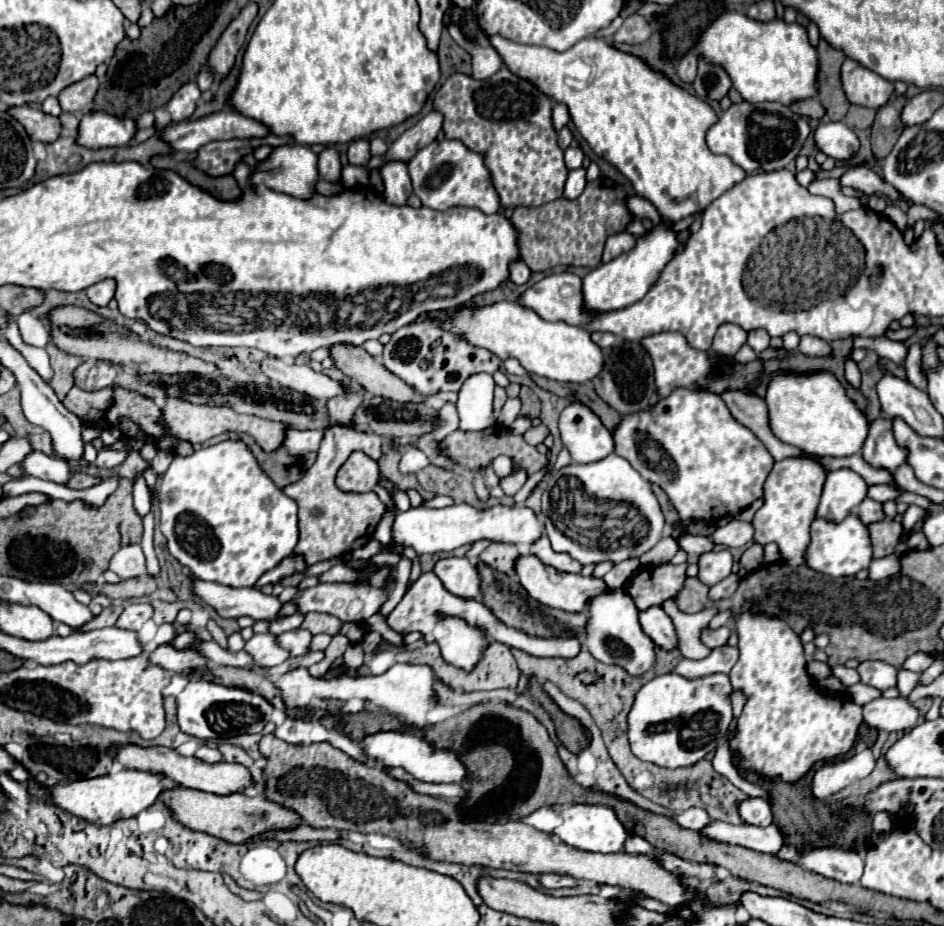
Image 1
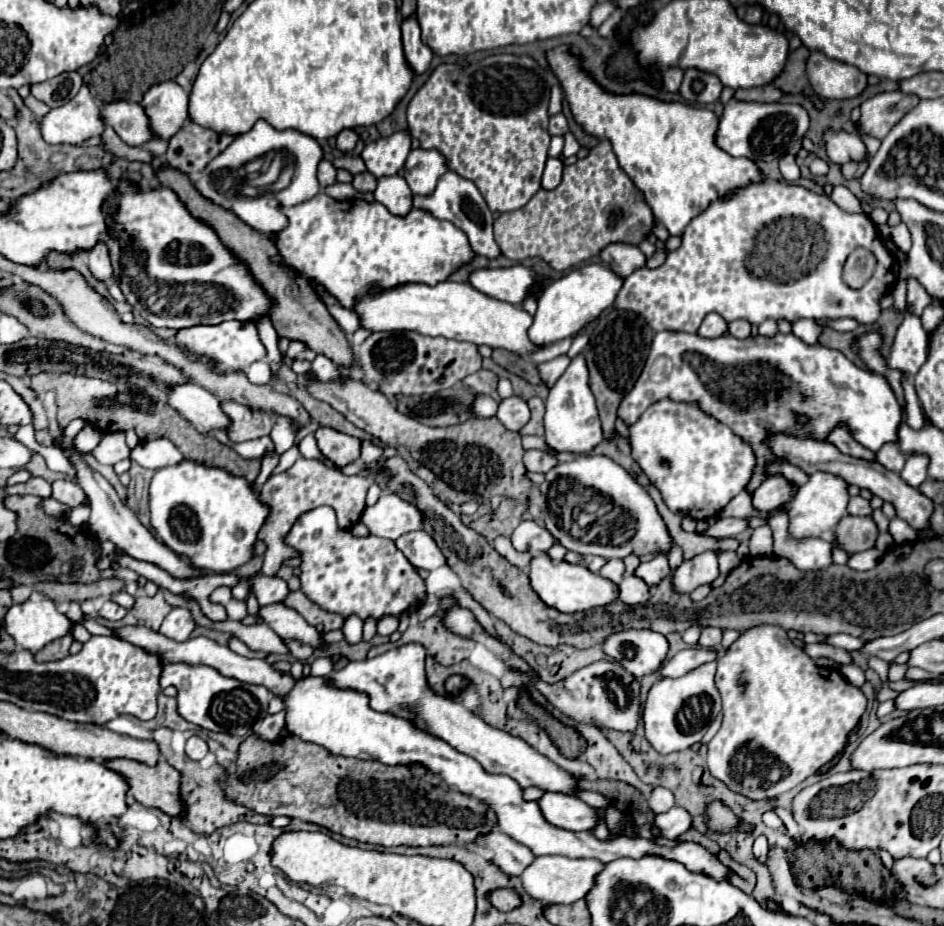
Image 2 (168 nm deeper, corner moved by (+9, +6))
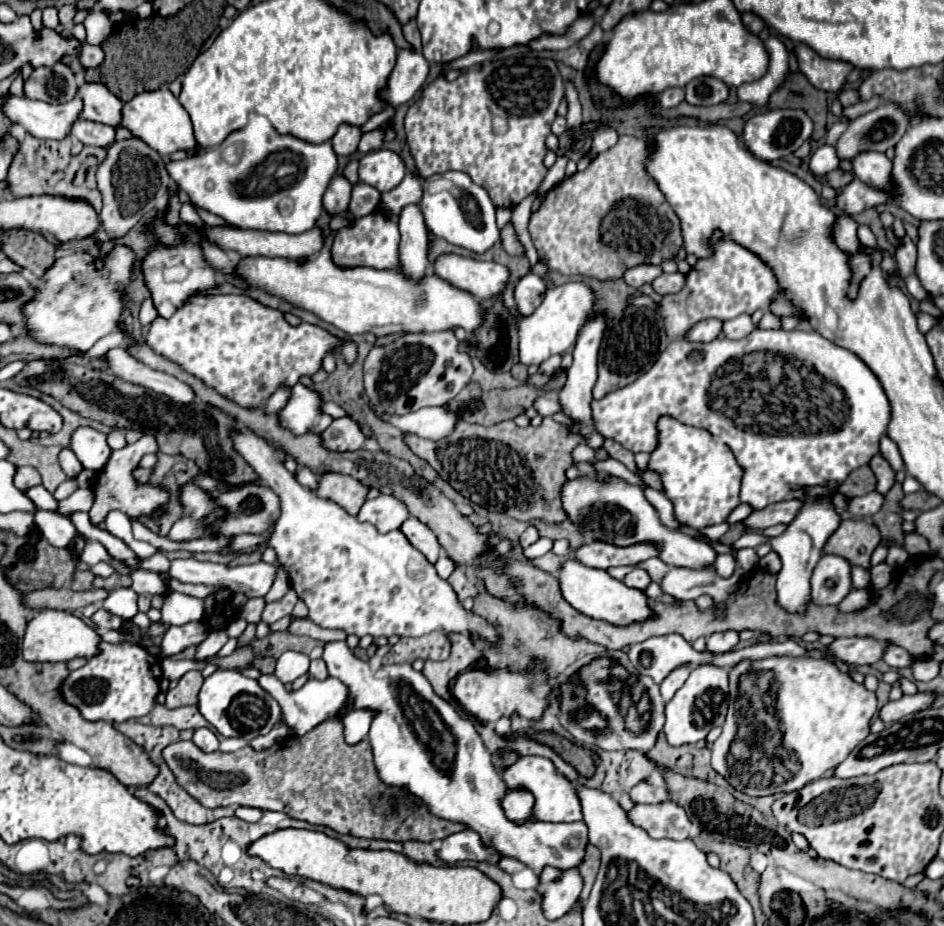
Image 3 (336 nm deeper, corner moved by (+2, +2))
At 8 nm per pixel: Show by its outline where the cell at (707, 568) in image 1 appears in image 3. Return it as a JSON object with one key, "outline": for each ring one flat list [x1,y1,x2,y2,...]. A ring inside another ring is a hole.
{"outline":[[713,565,701,569,685,569,685,567,671,567,667,575,661,579,663,593,687,601,697,599,699,595,707,593,715,599,717,607,721,609,725,599,737,589,737,585,729,585,723,577,717,575]]}

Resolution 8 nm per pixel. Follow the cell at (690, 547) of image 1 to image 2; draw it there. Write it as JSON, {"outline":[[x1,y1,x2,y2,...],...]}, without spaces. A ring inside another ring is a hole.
{"outline":[[720,517,720,519,716,519,716,523,708,531,704,531,704,535,716,537,716,539,726,539,726,537,736,537,746,529,748,529,748,519]]}

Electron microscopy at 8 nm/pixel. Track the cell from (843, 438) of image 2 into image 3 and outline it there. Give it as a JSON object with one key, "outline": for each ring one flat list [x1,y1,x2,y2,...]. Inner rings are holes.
{"outline":[[875,455,869,461,869,467,873,469,873,473,877,477,877,491,881,495,885,495,893,487,893,483,895,483,895,471,889,467,889,463,881,455]]}

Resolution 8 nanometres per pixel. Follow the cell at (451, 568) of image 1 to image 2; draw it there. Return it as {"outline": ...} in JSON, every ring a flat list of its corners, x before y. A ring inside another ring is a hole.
{"outline":[[410,531,396,539,398,549,408,557,408,561,418,569,436,569,446,563,442,551,436,547,434,539,424,531]]}

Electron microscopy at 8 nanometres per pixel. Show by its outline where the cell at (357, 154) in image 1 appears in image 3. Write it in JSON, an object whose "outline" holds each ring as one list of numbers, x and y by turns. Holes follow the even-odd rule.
{"outline":[[341,125,339,131,335,133,335,137,331,139,331,145,335,149,337,155,353,155,357,151,361,139,361,129,353,127,353,125]]}

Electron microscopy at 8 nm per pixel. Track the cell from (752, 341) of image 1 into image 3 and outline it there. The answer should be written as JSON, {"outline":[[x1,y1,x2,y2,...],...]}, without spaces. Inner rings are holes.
{"outline":[[739,315,737,319,731,319,731,321,725,321,723,323,723,333,729,339,743,339,753,329,755,329,755,325,751,321,751,315]]}

